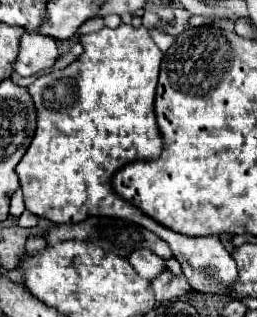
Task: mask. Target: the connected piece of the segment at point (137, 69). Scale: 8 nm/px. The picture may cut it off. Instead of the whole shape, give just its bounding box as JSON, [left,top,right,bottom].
[16,25,238,293]

